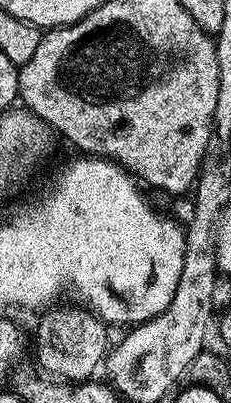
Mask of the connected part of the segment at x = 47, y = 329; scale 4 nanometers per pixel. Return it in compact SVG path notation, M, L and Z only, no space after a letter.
M58 304L41 313L40 323L36 326L36 358L49 373L47 374L49 377L75 384L79 381L91 379L95 375L93 374L95 370L101 367L107 357L110 349L110 341L108 342L109 327L99 315L92 314L85 307L76 304L71 304L72 306L64 305Z

